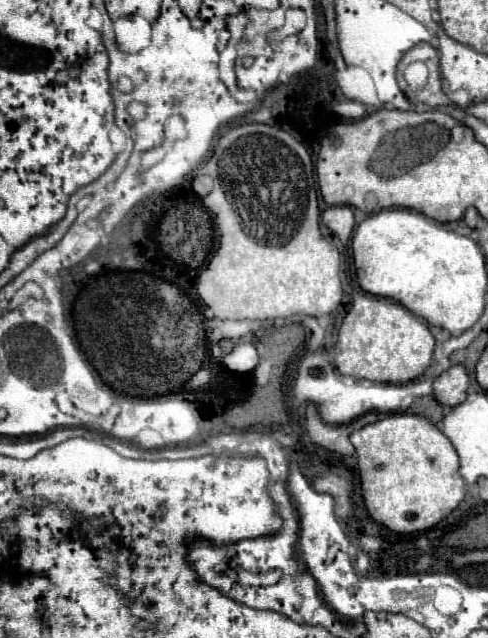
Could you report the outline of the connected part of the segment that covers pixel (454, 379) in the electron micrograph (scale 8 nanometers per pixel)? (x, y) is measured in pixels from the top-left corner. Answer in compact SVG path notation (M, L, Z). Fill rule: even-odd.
M456 364L434 380L434 396L440 404L444 404L448 408L458 406L466 400L468 382L470 380L468 380L466 368L462 364Z

